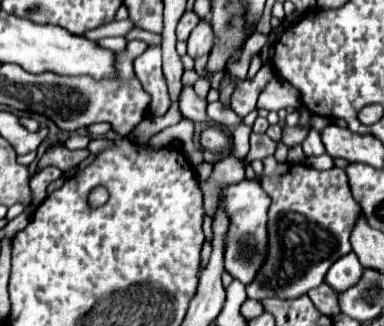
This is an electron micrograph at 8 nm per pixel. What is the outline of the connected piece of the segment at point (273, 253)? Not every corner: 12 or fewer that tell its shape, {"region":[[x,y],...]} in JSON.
{"region":[[262,159],[270,249],[250,299],[294,299],[352,251],[344,169]]}

